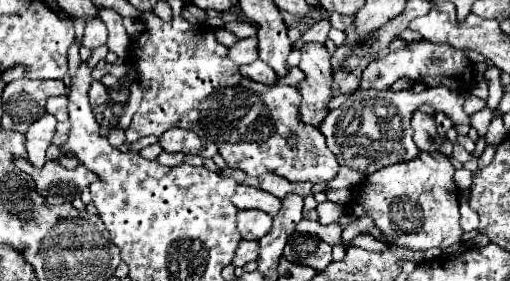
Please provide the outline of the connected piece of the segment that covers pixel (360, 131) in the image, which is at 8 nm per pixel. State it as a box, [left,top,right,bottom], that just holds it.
[320,87,470,173]

